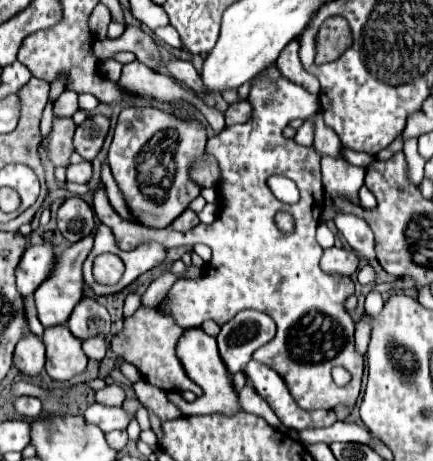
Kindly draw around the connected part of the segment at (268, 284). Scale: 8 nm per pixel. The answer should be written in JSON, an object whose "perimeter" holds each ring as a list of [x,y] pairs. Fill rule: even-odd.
{"perimeter":[[[271,66],[265,70],[265,76],[255,80],[249,94],[249,102],[253,104],[253,116],[249,122],[239,126],[227,126],[221,134],[207,140],[207,150],[217,158],[221,168],[221,180],[219,180],[221,212],[213,224],[199,224],[193,230],[183,234],[171,228],[151,230],[139,224],[131,224],[111,208],[103,184],[99,184],[97,190],[93,192],[93,210],[103,224],[113,228],[121,248],[133,248],[135,244],[139,244],[139,240],[159,240],[167,248],[207,244],[213,250],[213,258],[209,264],[205,264],[203,276],[197,280],[177,280],[167,292],[167,296],[163,298],[163,302],[159,304],[159,310],[167,312],[175,320],[175,324],[183,328],[201,326],[205,320],[217,320],[219,324],[223,324],[223,322],[229,322],[233,314],[241,312],[243,308],[253,308],[269,314],[277,324],[277,336],[271,342],[267,342],[263,348],[259,348],[259,352],[253,354],[253,360],[259,360],[261,364],[275,370],[285,380],[297,406],[303,410],[319,410],[319,408],[333,410],[339,404],[353,408],[359,396],[359,386],[363,376],[363,356],[355,352],[355,344],[353,344],[355,322],[351,320],[351,316],[343,306],[345,300],[353,294],[353,280],[341,274],[327,274],[319,268],[319,258],[323,254],[323,248],[315,240],[315,228],[323,212],[323,184],[321,184],[319,154],[315,148],[299,146],[297,142],[283,138],[283,128],[293,118],[313,116],[313,112],[319,110],[319,100],[317,96],[309,94],[305,88],[283,78],[277,66]],[[273,174],[283,174],[299,186],[301,198],[297,204],[293,206],[283,204],[271,194],[267,186],[267,178]],[[277,212],[289,212],[293,216],[293,222],[295,222],[293,232],[283,232],[277,228],[275,224]],[[335,366],[343,366],[347,372],[351,372],[353,378],[349,384],[337,386],[333,382],[331,370]]]}

